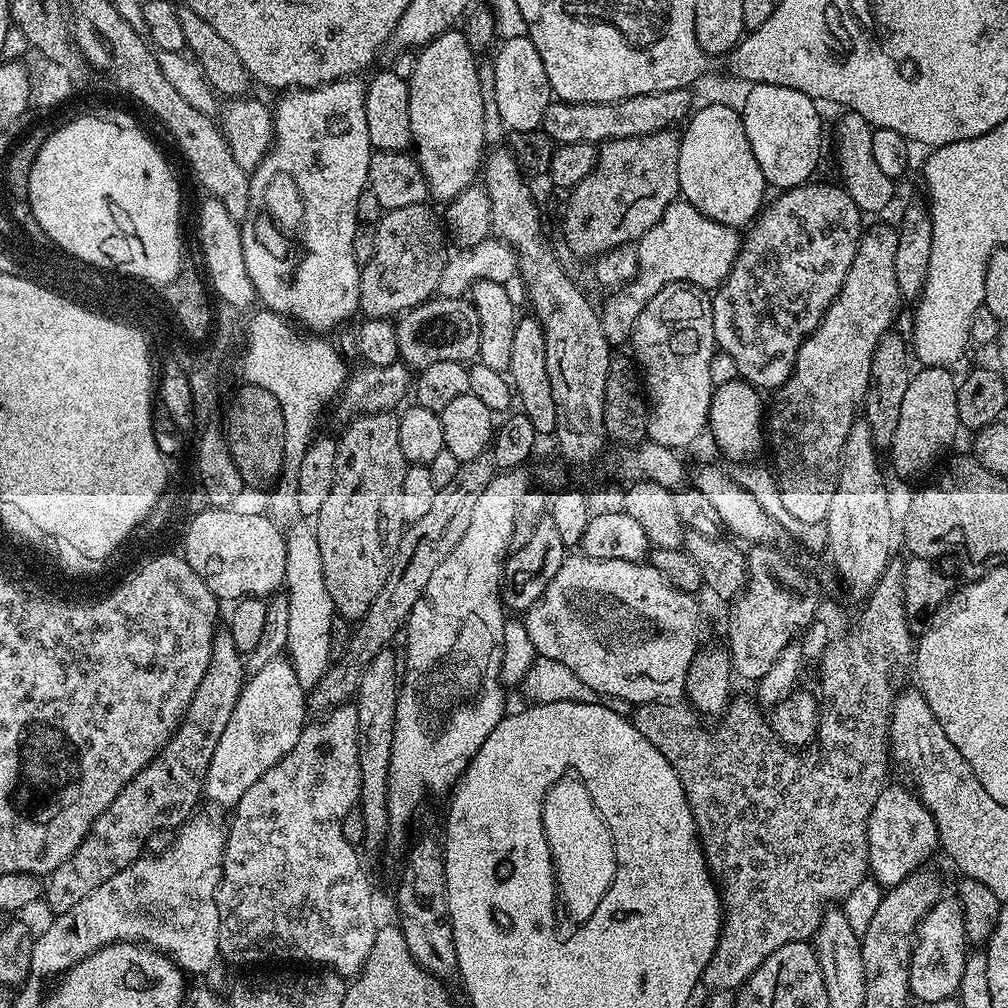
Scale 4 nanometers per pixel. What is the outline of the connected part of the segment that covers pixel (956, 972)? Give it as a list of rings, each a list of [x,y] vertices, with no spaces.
[[[945,895],[921,917],[920,921],[924,926],[921,928],[920,947],[916,949],[913,972],[909,975],[909,993],[915,999],[917,996],[921,1005],[926,1002],[951,1000],[960,991],[962,966],[966,955],[964,915],[960,901],[955,895]]]

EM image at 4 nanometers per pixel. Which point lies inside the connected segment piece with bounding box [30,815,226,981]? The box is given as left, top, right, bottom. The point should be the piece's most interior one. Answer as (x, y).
(170, 899)

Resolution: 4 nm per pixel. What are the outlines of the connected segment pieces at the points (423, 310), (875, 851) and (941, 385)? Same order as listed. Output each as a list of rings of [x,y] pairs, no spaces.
[[[437,295],[409,308],[395,325],[399,359],[409,370],[419,370],[434,362],[464,364],[478,357],[478,314],[471,299]]]
[[[889,783],[878,794],[868,823],[868,866],[877,884],[891,889],[907,876],[919,872],[940,848],[940,835],[930,810],[911,787]]]
[[[926,366],[919,370],[920,372],[917,375],[915,373],[908,381],[905,397],[902,398],[901,413],[898,418],[898,427],[894,432],[894,438],[888,445],[888,451],[890,451],[890,462],[895,472],[900,476],[914,476],[928,469],[951,446],[958,430],[960,431],[960,419],[958,418],[958,410],[957,410],[957,392],[956,392],[956,385],[958,383],[957,379],[953,378],[953,376],[949,373],[951,371],[947,367],[929,368]]]

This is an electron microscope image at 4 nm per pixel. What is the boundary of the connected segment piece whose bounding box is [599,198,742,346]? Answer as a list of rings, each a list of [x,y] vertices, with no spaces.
[[[683,198],[673,200],[671,206],[662,214],[662,218],[658,218],[658,222],[654,226],[650,226],[650,230],[646,230],[646,234],[642,234],[639,240],[635,241],[634,249],[637,256],[635,279],[617,287],[611,293],[613,296],[605,302],[604,308],[602,304],[599,309],[602,334],[606,334],[609,345],[624,346],[631,341],[632,331],[638,322],[638,314],[642,314],[642,310],[646,310],[646,302],[650,302],[650,298],[654,298],[654,294],[658,294],[658,290],[662,290],[666,285],[674,282],[686,282],[694,285],[695,288],[705,290],[719,288],[734,266],[736,256],[740,253],[741,243],[742,236],[737,229],[728,228],[724,224],[706,218],[694,205]]]

